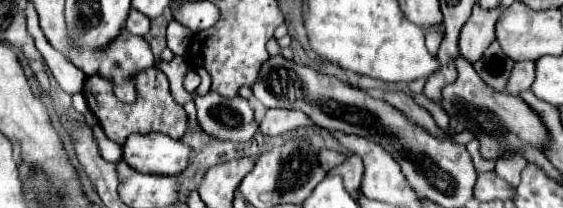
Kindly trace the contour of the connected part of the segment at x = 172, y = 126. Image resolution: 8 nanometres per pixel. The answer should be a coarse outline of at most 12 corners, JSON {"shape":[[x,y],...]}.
{"shape":[[159,68],[133,76],[137,100],[89,76],[83,96],[105,136],[163,132],[183,138],[189,116]]}

